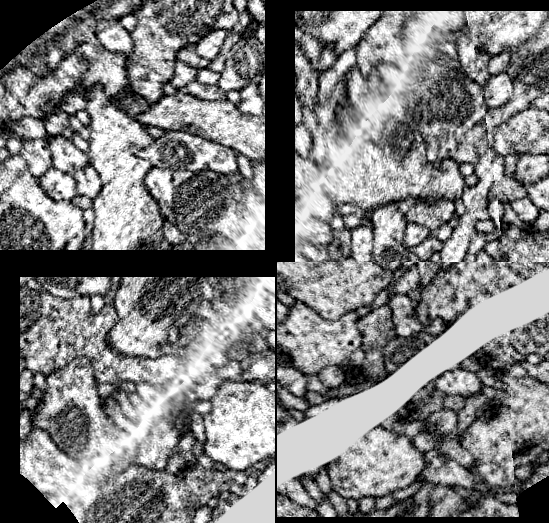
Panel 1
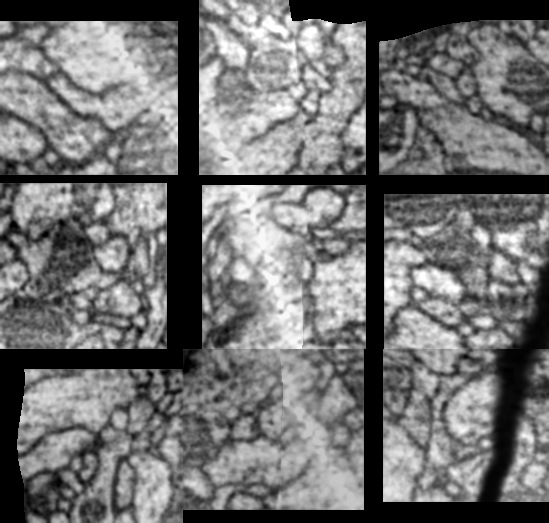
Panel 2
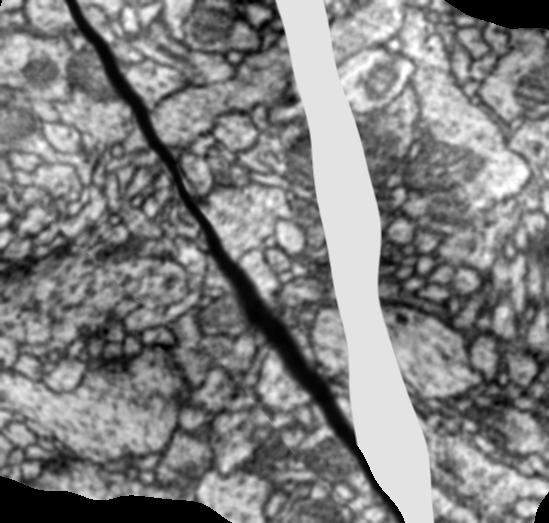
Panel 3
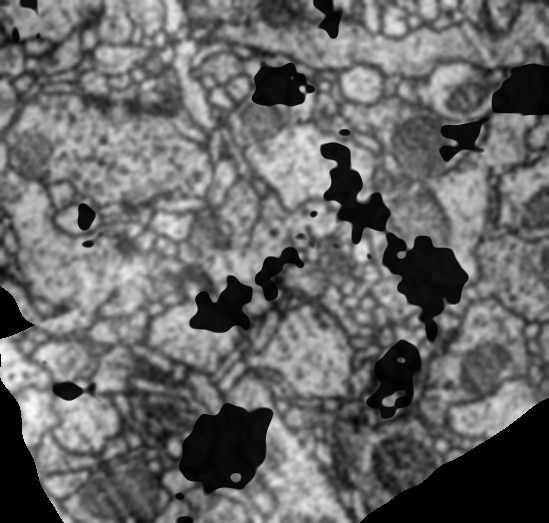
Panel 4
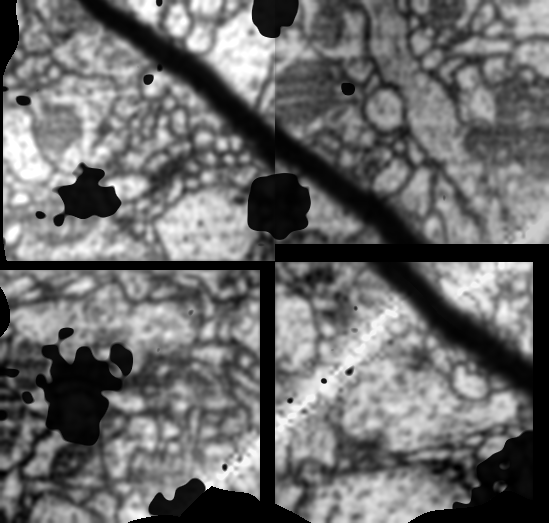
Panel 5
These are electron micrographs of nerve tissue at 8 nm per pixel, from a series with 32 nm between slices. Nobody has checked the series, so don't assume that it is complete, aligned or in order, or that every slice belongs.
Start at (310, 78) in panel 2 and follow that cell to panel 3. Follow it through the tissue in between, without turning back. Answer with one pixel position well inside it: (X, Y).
(331, 1)

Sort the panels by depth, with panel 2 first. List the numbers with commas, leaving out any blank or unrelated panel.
2, 3, 4, 5, 1

